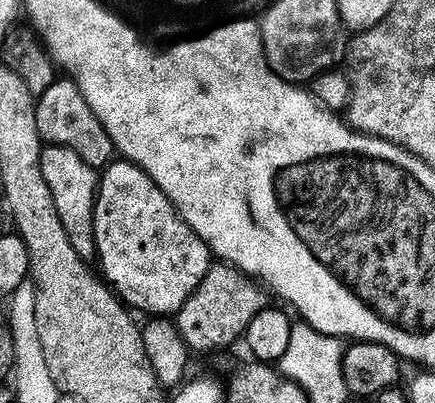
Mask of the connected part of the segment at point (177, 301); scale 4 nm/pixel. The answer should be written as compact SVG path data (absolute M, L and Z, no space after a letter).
M113 159L99 173L92 233L103 279L129 309L148 312L144 314L152 318L168 318L177 312L210 267L207 244L178 215L164 191L131 160Z

